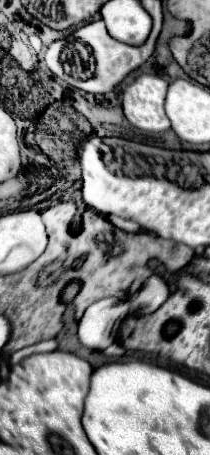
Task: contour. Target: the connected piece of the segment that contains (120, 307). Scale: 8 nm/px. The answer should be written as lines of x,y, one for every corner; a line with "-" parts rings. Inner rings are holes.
103,298
93,302
79,320
79,342
89,350
105,350
117,340
119,326
129,314
129,300

